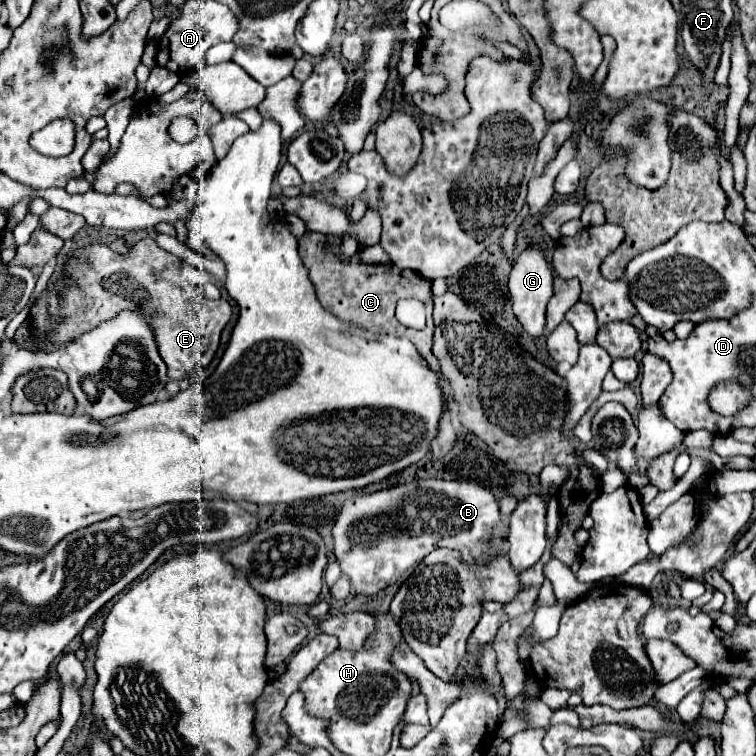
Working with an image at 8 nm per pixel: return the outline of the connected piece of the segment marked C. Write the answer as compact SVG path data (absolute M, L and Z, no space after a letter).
M305 233L301 239L299 239L299 255L309 271L309 279L315 287L315 293L317 293L317 299L319 303L329 311L333 313L335 317L347 327L355 327L361 329L362 331L369 332L375 336L383 335L383 333L389 333L389 335L405 335L415 347L417 351L427 359L427 363L431 365L433 371L441 373L439 369L439 363L437 359L433 357L431 353L431 337L433 337L433 317L429 315L427 317L427 327L423 331L415 331L415 329L407 329L403 327L397 317L395 317L395 303L403 297L415 297L415 299L421 299L423 303L431 303L431 281L425 281L419 273L415 271L401 271L399 267L395 265L351 265L349 261L341 261L341 257L333 255L333 253L325 253L325 235L321 233Z

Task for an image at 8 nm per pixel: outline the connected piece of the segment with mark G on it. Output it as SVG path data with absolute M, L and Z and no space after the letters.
M529 245L513 263L513 271L509 275L509 293L513 299L513 313L523 325L523 329L531 337L539 337L545 333L545 309L549 299L553 297L553 269L547 261L545 251L539 245Z

